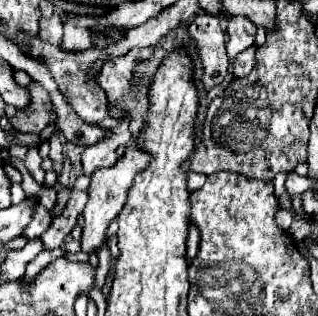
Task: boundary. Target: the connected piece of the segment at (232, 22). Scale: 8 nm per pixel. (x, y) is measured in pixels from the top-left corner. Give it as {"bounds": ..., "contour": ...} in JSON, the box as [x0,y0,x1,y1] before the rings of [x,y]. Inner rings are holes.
{"bounds":[206,16,256,104],"contour":[[[232,16],[232,18],[228,20],[225,33],[227,33],[225,38],[227,55],[229,58],[229,74],[222,84],[207,92],[206,101],[208,104],[210,104],[216,96],[219,96],[224,91],[224,88],[232,81],[234,56],[240,54],[240,52],[244,52],[244,50],[250,48],[250,46],[256,46],[256,24],[252,24],[246,16]]]}

